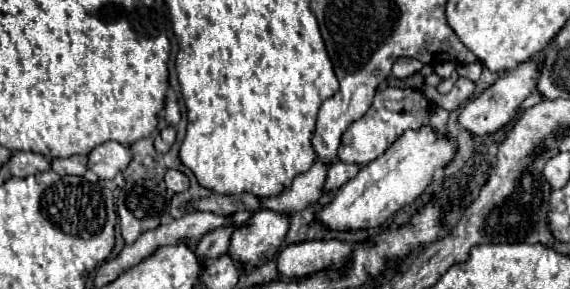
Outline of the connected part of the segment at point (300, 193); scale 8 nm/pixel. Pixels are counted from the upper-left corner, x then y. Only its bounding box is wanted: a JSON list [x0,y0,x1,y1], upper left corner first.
[261,160,329,214]

